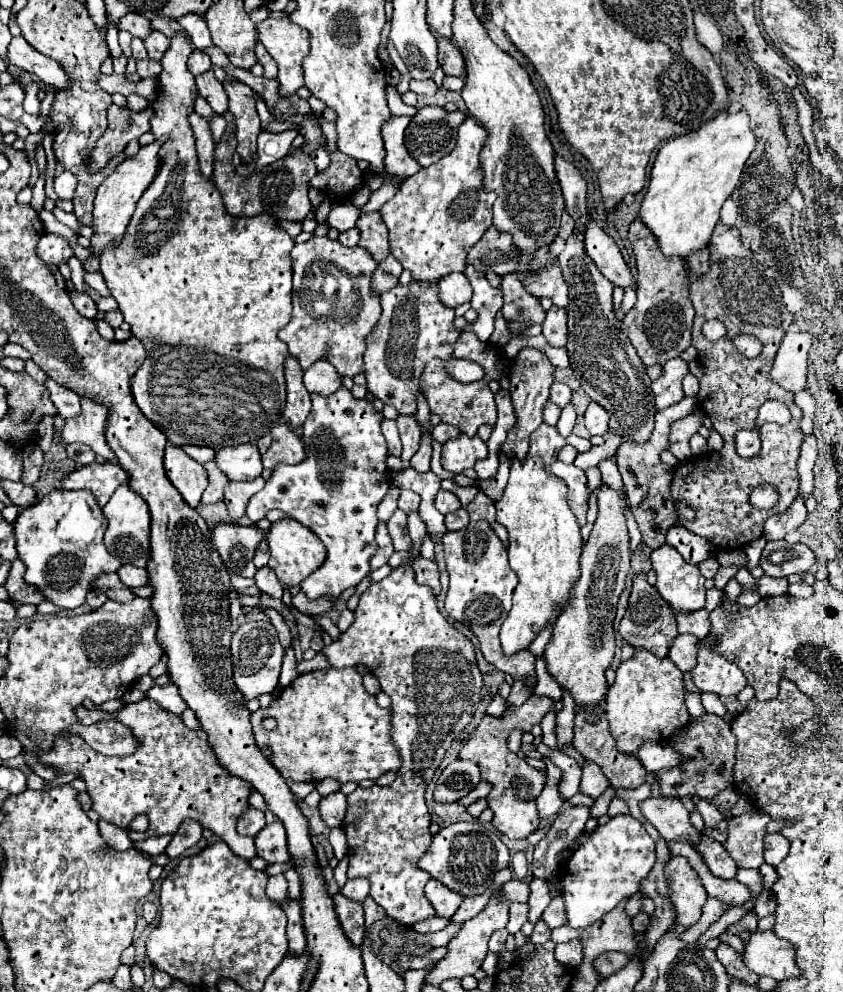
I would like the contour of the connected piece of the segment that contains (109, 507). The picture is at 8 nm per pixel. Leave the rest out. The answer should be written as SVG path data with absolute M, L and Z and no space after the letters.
M126 484L114 492L114 496L108 500L106 506L102 506L102 512L108 520L104 544L108 552L118 558L122 564L134 564L144 568L150 558L150 512L148 504Z

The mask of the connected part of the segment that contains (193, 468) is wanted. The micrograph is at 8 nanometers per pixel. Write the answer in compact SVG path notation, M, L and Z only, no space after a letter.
M166 444L166 456L164 456L166 476L176 486L176 490L182 494L182 498L196 508L202 492L208 486L208 476L202 464L192 460L180 446Z

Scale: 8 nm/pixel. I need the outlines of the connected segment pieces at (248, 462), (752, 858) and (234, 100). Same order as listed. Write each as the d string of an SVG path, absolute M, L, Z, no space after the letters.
M256 444L222 448L216 452L216 464L230 480L254 480L262 474L262 460Z
M752 810L730 820L724 848L730 852L738 868L760 868L764 864L764 828L768 822L770 818L762 810Z
M238 80L224 82L226 94L230 98L230 112L236 118L236 138L238 138L238 154L244 162L252 162L256 154L256 138L262 132L260 118L256 112L256 98L252 88Z

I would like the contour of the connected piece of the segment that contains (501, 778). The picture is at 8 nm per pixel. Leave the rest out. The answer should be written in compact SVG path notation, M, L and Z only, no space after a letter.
M534 694L520 708L508 708L500 718L486 714L460 750L460 758L476 762L480 766L482 780L492 784L492 792L488 796L488 806L494 812L492 824L510 838L526 838L538 828L536 798L546 784L546 776L542 770L528 766L520 756L510 752L508 734L514 728L522 728L522 732L532 732L532 726L540 724L552 706L552 698Z

